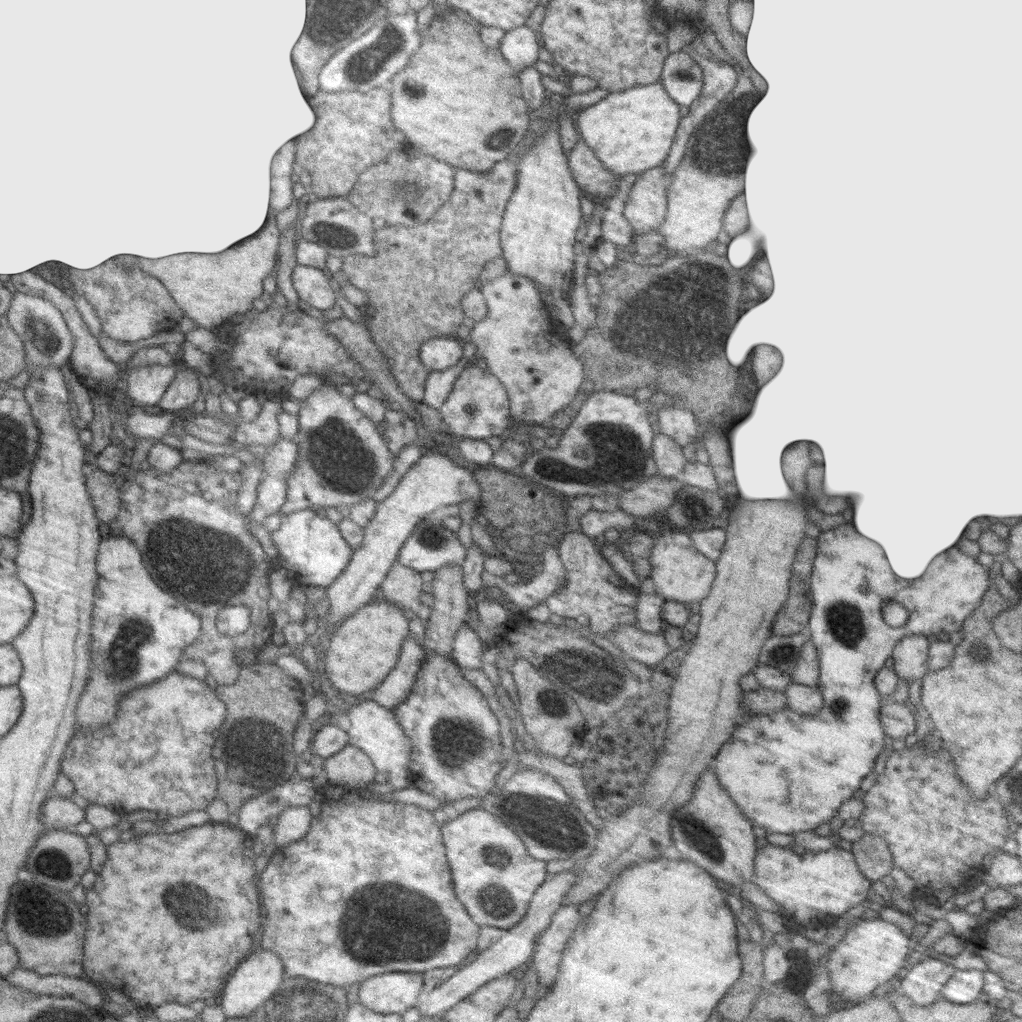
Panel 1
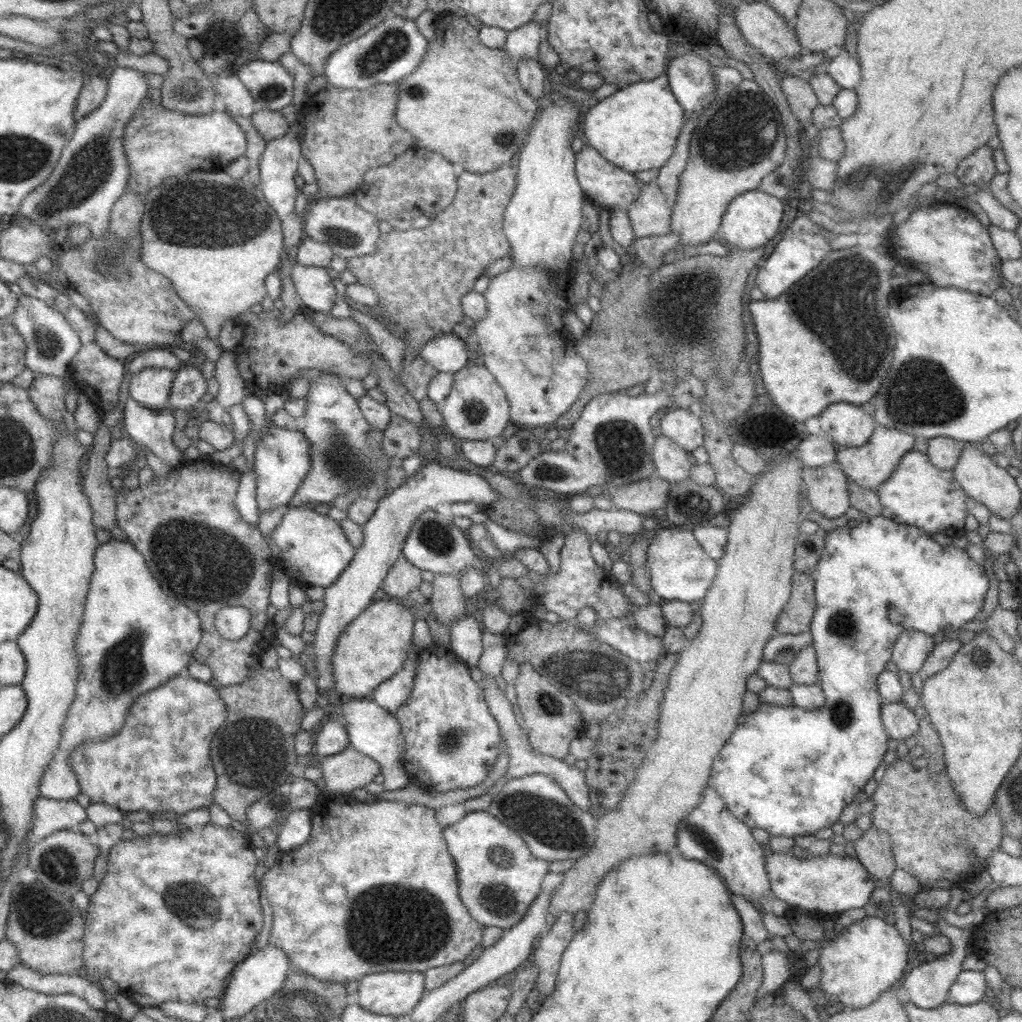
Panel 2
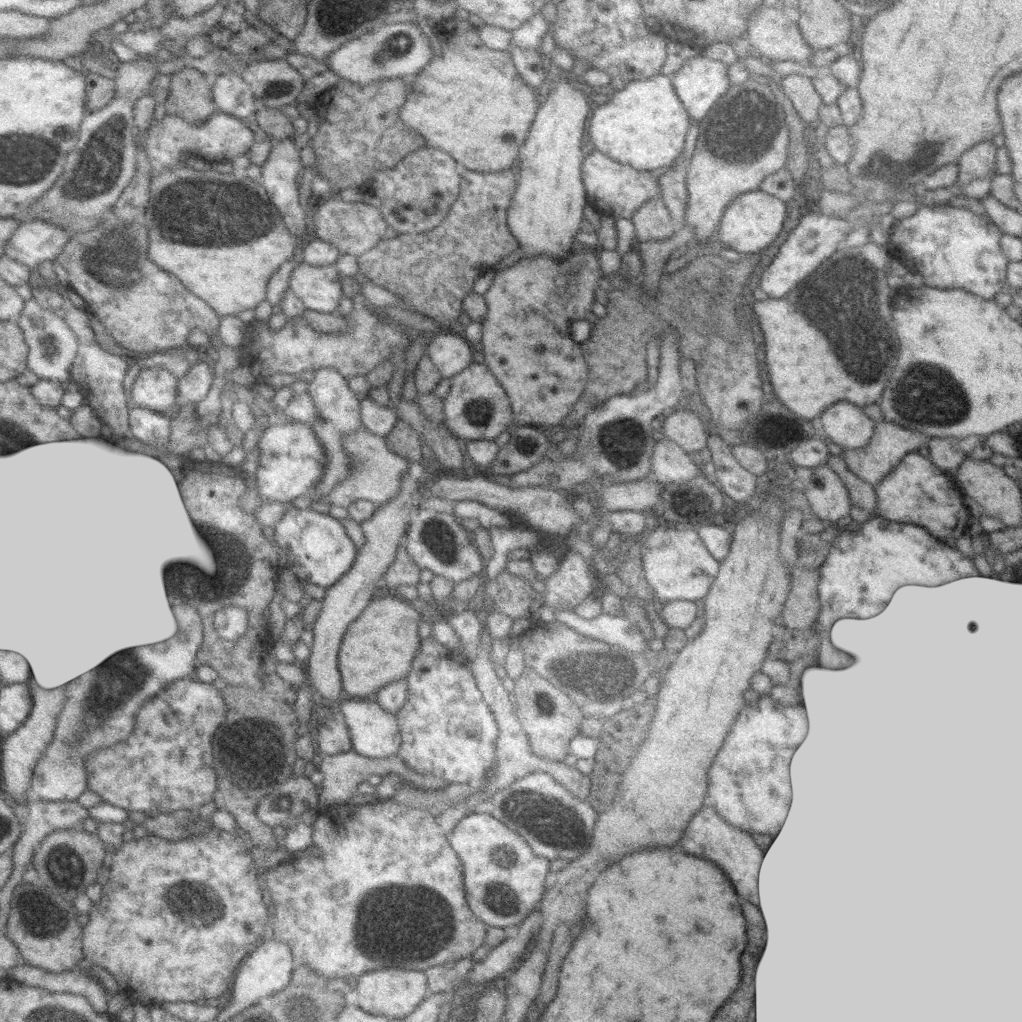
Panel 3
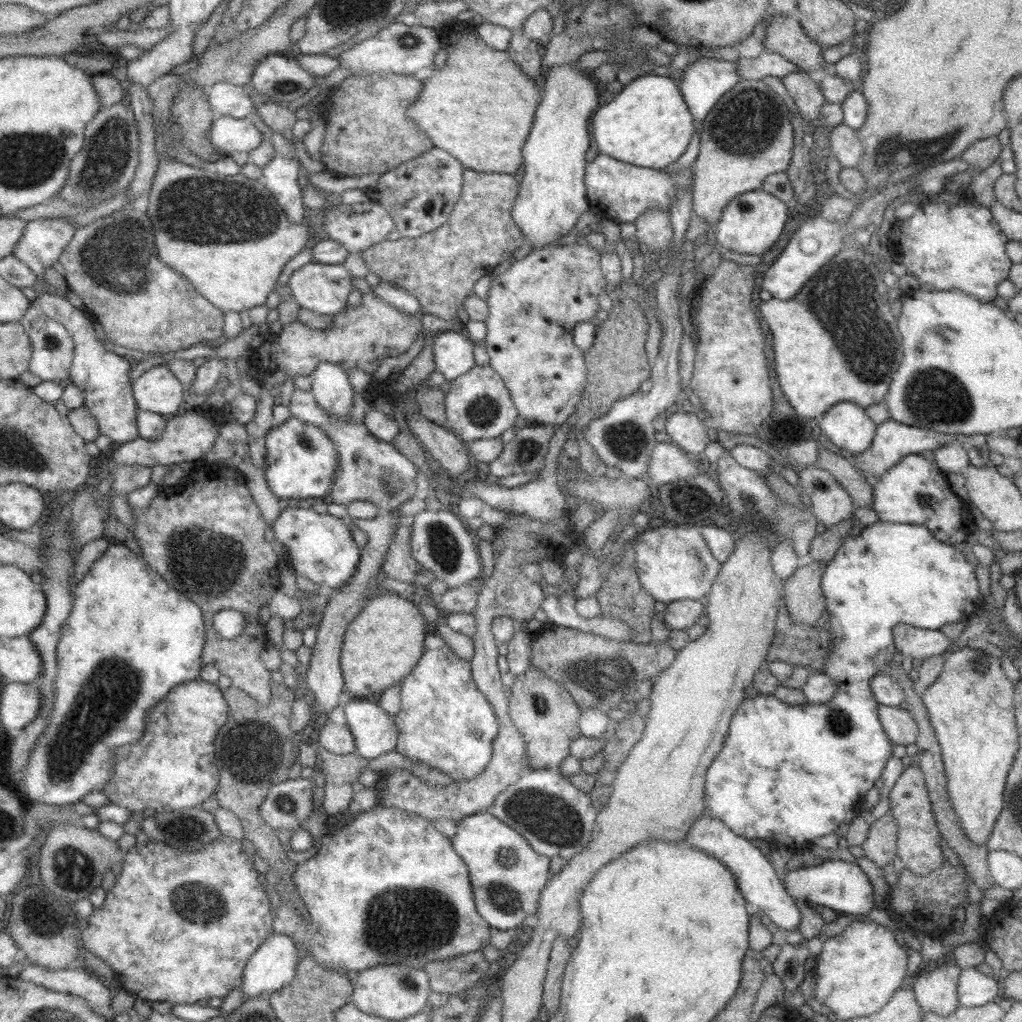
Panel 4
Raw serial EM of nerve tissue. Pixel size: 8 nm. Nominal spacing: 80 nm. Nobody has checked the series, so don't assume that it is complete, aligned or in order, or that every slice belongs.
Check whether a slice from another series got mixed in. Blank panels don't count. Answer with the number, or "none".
none

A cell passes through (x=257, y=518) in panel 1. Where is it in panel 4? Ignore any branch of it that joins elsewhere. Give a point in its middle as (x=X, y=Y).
(x=302, y=460)

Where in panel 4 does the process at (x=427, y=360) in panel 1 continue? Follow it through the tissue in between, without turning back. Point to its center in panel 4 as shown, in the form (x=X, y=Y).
(x=453, y=352)

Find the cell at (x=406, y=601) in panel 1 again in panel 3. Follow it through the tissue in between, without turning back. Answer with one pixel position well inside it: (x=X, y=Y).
(x=404, y=572)

